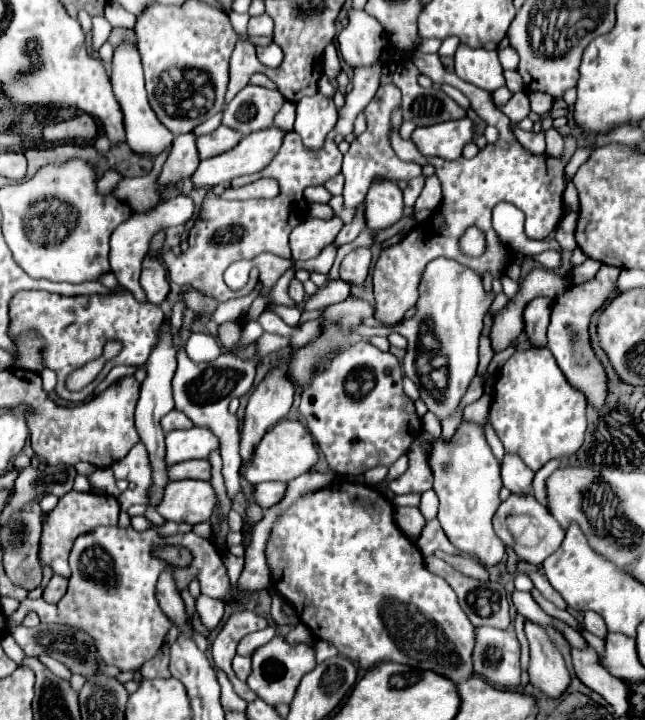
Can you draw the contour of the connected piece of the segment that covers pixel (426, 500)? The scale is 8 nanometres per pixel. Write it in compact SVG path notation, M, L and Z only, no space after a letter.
M432 490L424 492L422 498L420 498L420 512L426 520L434 520L436 514L438 514L438 498Z

